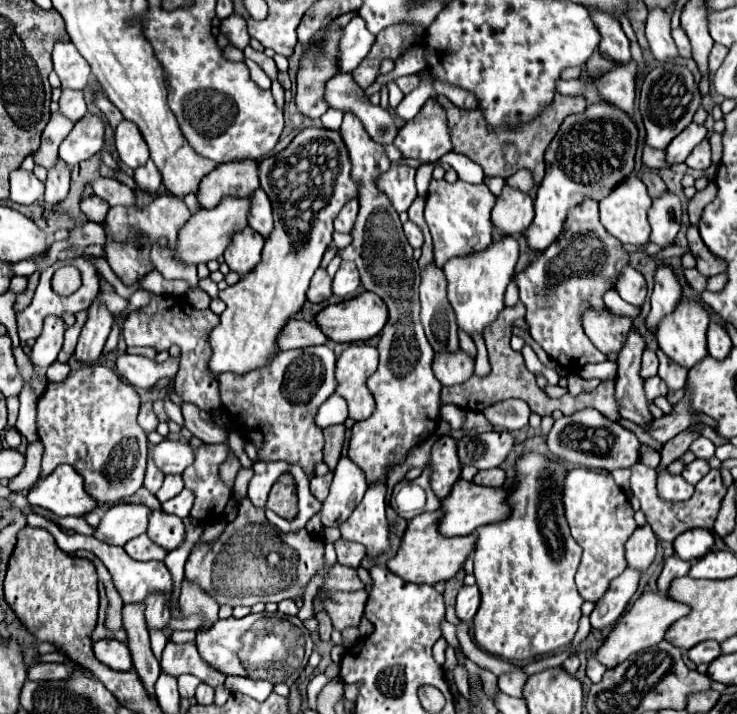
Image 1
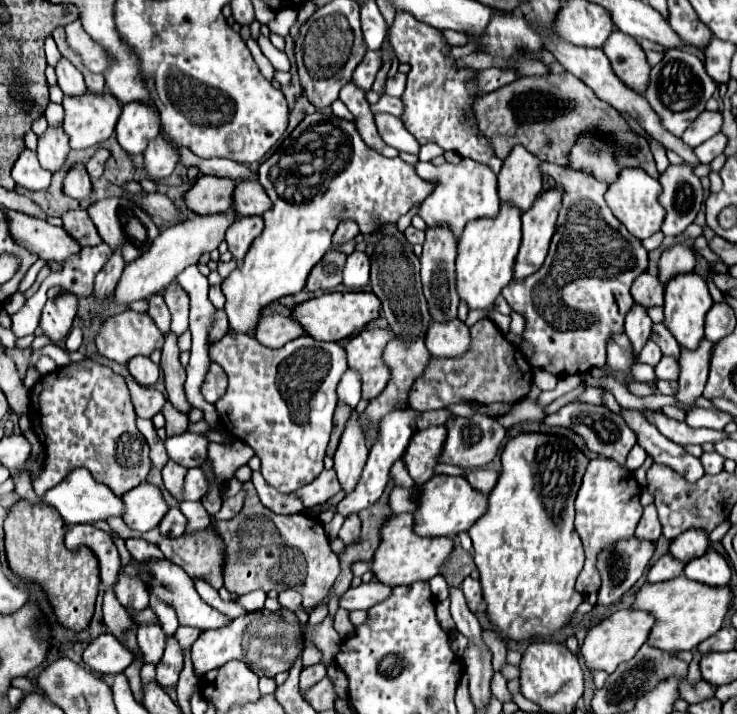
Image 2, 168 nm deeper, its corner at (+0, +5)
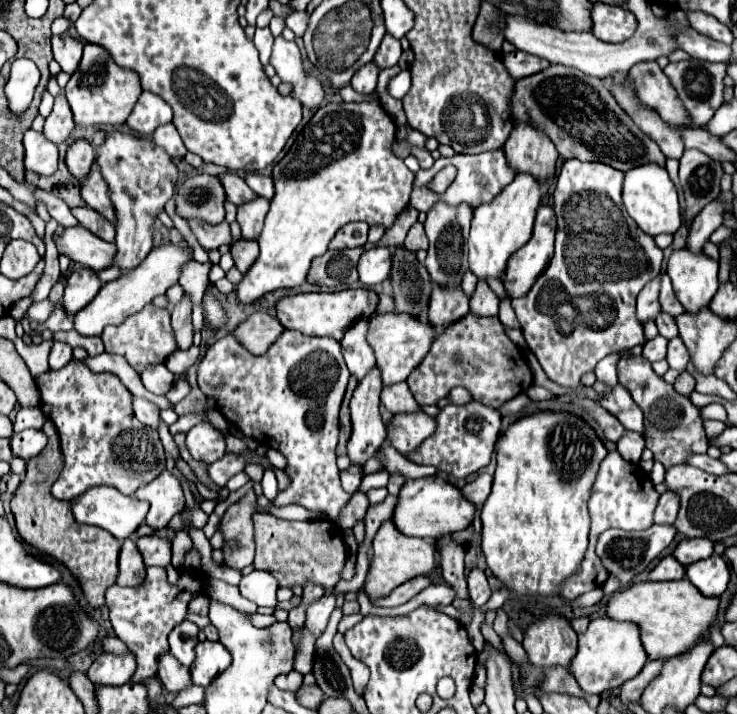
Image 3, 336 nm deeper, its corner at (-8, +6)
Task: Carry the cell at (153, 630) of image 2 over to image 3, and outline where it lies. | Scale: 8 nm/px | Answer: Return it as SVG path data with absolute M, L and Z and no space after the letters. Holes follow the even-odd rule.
M170 653L162 655L158 661L158 679L162 681L168 693L180 693L180 689L186 689L188 685L192 685L190 671L184 669L184 665L180 665L176 657L172 657Z

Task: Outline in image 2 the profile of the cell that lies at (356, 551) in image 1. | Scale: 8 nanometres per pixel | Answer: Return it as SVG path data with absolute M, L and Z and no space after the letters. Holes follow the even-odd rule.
M358 516L346 518L344 524L342 524L342 528L340 528L338 538L340 538L346 546L358 542L358 540L360 540L360 518L358 518Z

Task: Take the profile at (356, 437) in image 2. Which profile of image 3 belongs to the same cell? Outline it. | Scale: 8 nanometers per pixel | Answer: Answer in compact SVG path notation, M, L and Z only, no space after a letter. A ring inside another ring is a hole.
M374 365L372 373L368 373L368 377L358 383L350 399L352 437L348 441L348 457L352 463L364 465L386 439L384 423L378 413L382 387L384 385L380 383L380 369L376 369Z

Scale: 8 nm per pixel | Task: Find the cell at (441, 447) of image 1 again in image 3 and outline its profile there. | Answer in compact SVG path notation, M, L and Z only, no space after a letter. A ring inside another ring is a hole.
M400 413L386 425L386 441L402 455L414 451L436 429L436 421L426 413Z

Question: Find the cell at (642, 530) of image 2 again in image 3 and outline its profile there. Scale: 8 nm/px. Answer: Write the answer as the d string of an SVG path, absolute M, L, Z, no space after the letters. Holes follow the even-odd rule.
M672 491L662 493L656 513L654 513L654 523L674 523L678 509L680 509L680 499L676 497L676 493Z

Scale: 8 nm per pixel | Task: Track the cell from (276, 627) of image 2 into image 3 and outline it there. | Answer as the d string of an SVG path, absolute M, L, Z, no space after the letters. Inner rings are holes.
M202 641L196 645L196 661L190 673L196 685L208 687L228 665L230 655L220 641Z

